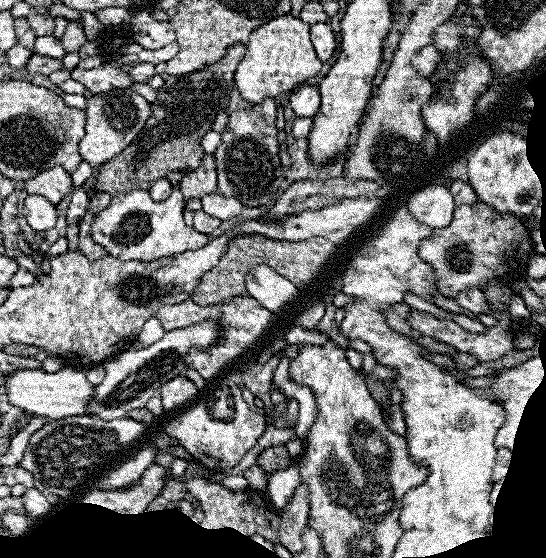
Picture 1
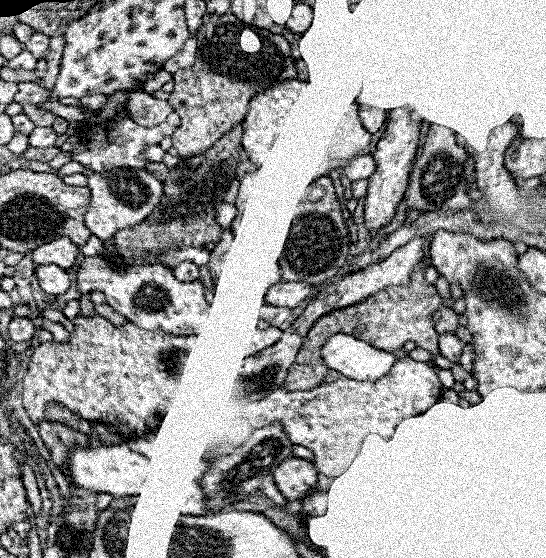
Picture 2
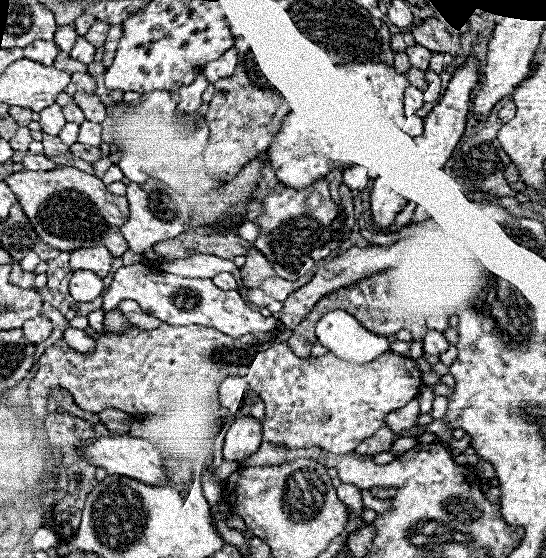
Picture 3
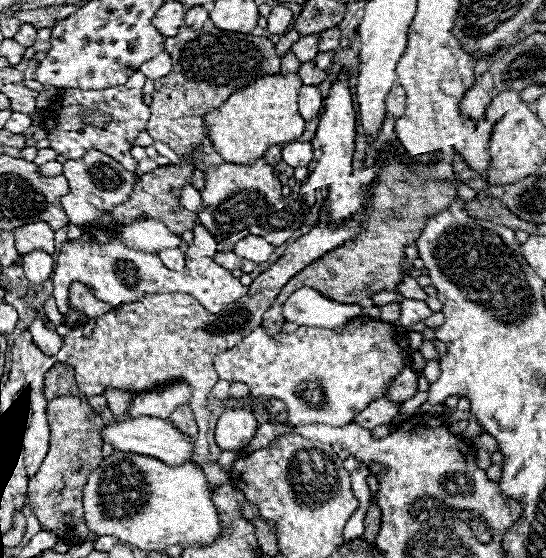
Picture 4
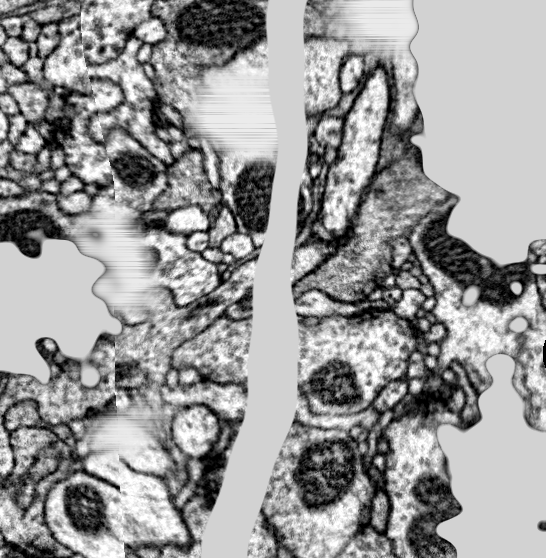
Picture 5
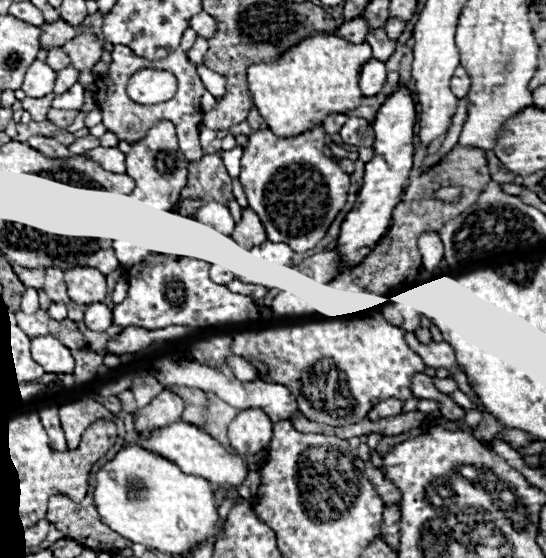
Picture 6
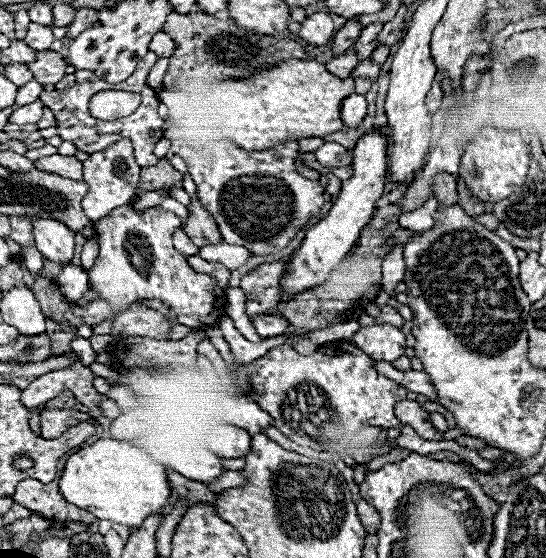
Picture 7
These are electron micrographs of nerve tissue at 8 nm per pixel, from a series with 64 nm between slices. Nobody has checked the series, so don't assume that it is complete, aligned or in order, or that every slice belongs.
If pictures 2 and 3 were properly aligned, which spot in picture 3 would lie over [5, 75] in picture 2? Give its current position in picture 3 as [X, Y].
[58, 67]

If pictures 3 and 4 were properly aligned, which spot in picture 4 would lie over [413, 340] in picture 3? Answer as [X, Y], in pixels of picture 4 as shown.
[389, 304]

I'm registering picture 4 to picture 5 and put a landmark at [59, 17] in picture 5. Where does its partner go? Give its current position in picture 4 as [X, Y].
[59, 21]

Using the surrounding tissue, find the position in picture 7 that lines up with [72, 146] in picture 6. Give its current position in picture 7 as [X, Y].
[31, 154]

